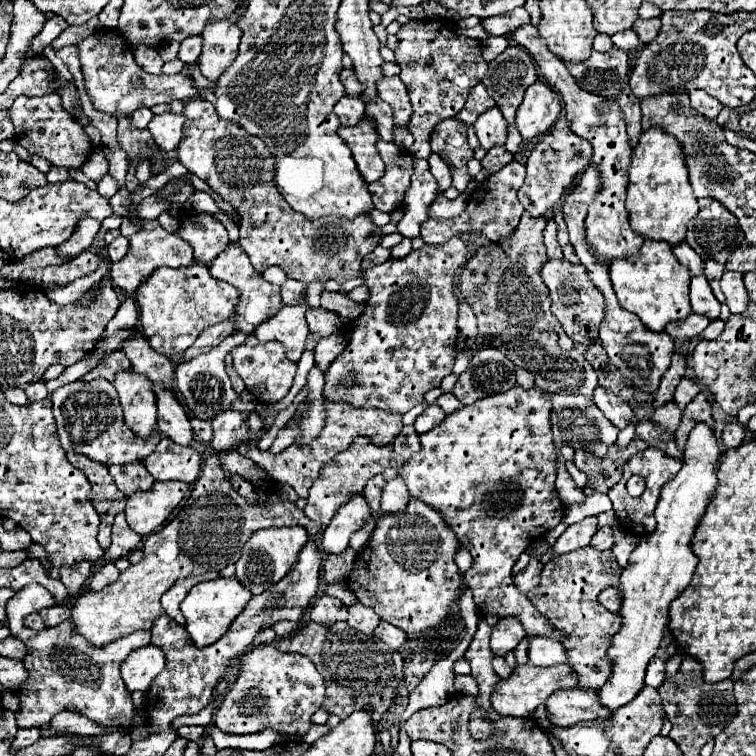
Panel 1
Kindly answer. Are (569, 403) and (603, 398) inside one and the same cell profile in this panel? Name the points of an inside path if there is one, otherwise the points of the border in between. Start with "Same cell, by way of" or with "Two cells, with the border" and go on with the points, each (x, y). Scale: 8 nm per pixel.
Two cells, with the border (593, 399), (597, 408), (603, 412), (604, 417), (607, 417), (608, 421), (611, 421), (612, 425), (615, 425), (616, 429), (620, 431)

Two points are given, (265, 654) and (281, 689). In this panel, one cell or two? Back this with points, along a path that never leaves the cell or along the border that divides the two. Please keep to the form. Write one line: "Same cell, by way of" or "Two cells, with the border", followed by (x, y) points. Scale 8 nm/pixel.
Same cell, by way of (286, 687)

